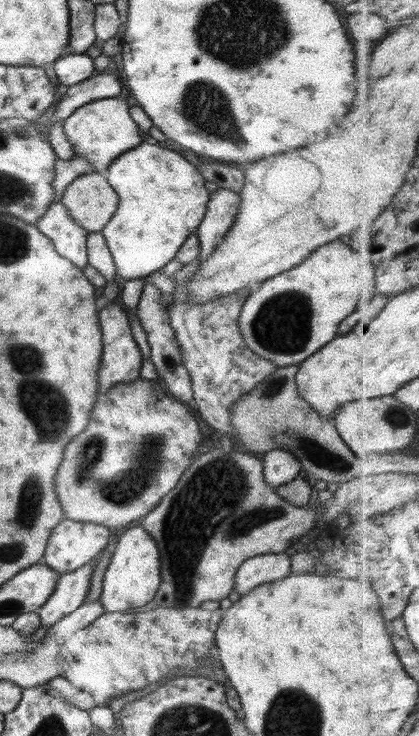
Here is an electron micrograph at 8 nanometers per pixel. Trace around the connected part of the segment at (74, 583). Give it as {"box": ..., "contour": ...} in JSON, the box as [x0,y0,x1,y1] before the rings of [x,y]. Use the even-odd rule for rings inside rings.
{"box":[37,553,100,630],"contour":[[[100,553],[88,564],[80,566],[70,573],[60,574],[52,596],[37,612],[40,616],[40,622],[46,630],[82,606],[84,599],[86,599],[86,593],[88,593],[88,587],[90,587],[90,577],[92,577],[92,571],[94,571],[98,557],[100,557]]]}

